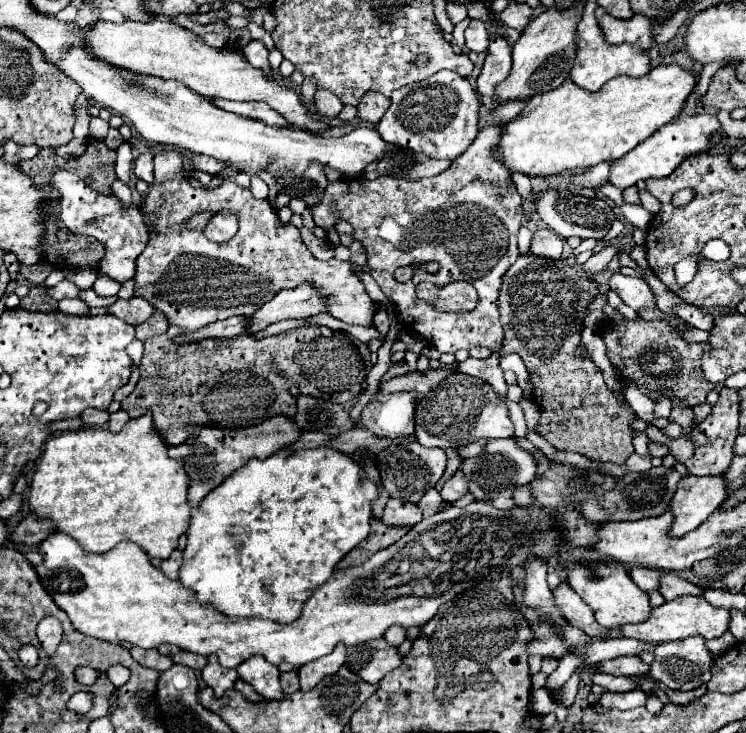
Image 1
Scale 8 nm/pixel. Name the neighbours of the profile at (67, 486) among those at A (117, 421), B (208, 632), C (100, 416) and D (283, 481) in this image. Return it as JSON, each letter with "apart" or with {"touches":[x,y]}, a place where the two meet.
{"A":{"touches":[119,429]},"B":{"touches":[105,551]},"C":{"touches":[94,427]},"D":{"touches":[189,520]}}

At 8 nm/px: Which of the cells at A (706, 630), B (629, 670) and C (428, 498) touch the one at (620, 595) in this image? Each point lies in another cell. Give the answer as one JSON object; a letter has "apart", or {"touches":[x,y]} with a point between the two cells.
{"A":{"touches":[638,622]},"B":"apart","C":"apart"}

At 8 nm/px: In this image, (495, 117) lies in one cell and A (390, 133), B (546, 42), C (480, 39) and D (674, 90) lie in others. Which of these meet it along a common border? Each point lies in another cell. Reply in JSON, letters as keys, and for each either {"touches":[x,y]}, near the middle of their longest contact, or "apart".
{"A":{"touches":[477,121]},"B":{"touches":[512,100]},"C":"apart","D":{"touches":[515,116]}}

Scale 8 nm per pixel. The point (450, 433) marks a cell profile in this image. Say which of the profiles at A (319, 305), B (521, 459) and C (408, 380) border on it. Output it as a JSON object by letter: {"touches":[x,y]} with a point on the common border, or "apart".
{"A":"apart","B":{"touches":[500,437]},"C":{"touches":[436,386]}}

